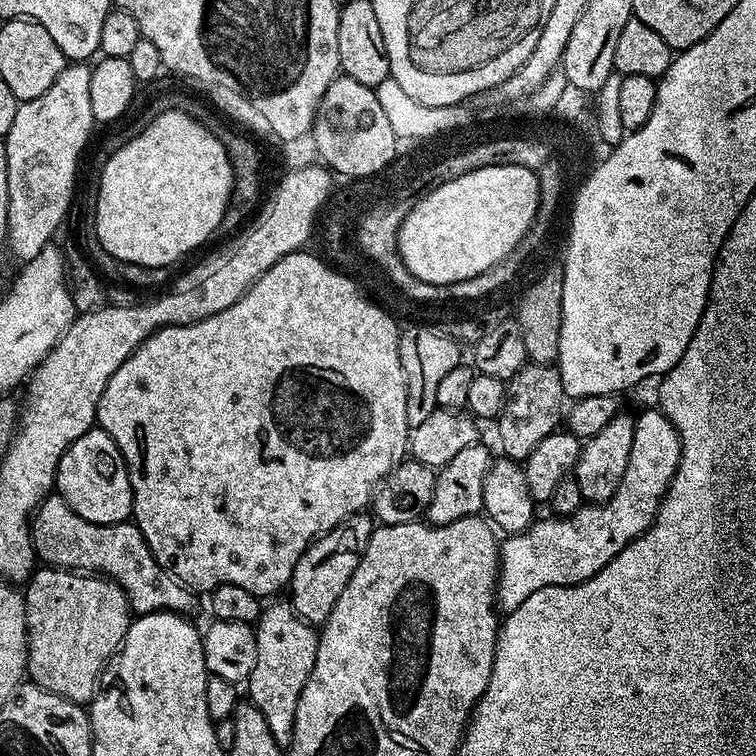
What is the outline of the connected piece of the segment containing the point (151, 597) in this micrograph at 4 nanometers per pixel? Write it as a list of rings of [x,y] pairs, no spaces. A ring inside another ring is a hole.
[[[59,494],[45,496],[31,521],[32,545],[37,561],[53,568],[66,568],[85,574],[99,574],[115,580],[124,589],[129,609],[145,616],[151,612],[191,613],[197,597],[157,562],[140,527],[134,522],[95,524],[86,522]]]

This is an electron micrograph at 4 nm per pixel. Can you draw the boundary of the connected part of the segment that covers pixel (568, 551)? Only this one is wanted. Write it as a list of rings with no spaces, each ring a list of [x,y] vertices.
[[[635,430],[630,459],[618,490],[604,504],[583,504],[570,516],[537,518],[525,532],[503,537],[496,603],[501,613],[518,610],[530,594],[546,586],[570,586],[588,581],[605,568],[634,538],[647,532],[659,512],[681,458],[681,436]]]

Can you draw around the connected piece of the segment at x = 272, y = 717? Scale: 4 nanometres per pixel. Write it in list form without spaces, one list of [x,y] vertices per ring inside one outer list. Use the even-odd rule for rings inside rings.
[[[288,602],[272,604],[269,608],[267,605],[254,627],[258,662],[254,662],[254,670],[246,681],[247,699],[262,710],[262,718],[266,718],[266,726],[270,726],[270,734],[274,734],[274,742],[287,746],[292,741],[294,714],[298,710],[298,698],[302,698],[302,686],[306,686],[306,678],[310,678],[310,670],[314,670],[320,637],[317,629],[304,621]]]

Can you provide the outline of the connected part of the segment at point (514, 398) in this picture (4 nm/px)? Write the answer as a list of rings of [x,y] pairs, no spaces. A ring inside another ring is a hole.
[[[525,364],[514,378],[506,381],[506,398],[499,416],[494,421],[500,448],[510,460],[525,461],[529,454],[551,432],[561,427],[566,412],[566,397],[559,367],[551,364]]]

